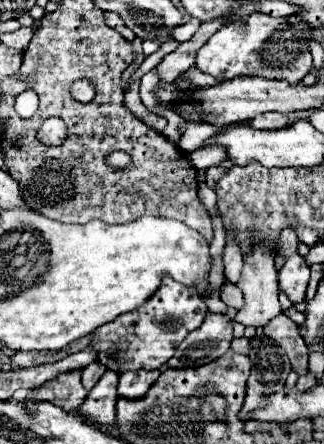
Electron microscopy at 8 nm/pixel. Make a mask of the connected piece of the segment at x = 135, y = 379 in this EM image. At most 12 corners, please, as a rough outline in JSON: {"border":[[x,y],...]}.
{"border":[[162,370],[122,372],[118,394],[142,398]]}

